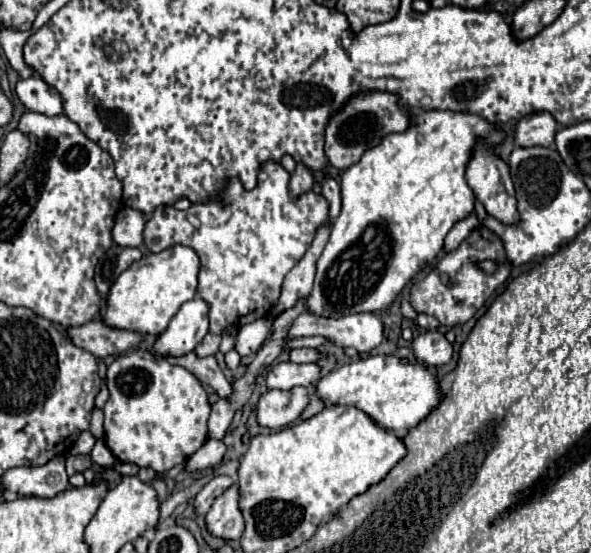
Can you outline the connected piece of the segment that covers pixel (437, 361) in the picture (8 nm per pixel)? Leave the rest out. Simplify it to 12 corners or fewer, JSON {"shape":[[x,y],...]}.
{"shape":[[440,332],[412,340],[412,356],[428,368],[452,358],[452,344]]}

